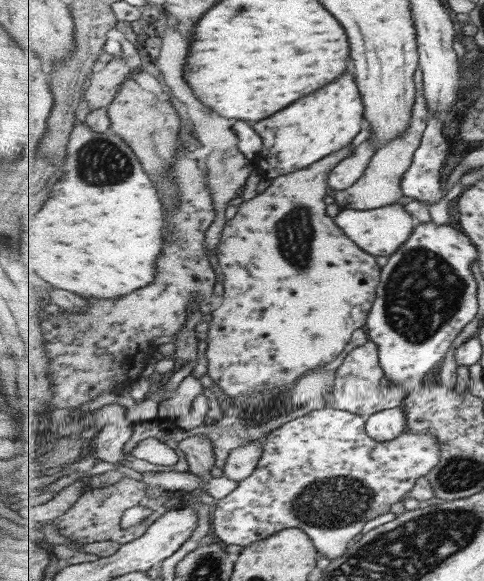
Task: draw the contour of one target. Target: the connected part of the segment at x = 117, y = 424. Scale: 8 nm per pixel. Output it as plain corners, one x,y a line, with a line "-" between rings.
108,404
86,416
88,427
98,427
95,453
107,463
122,466
126,459
125,445
135,432
135,424
126,419
128,409
119,404

